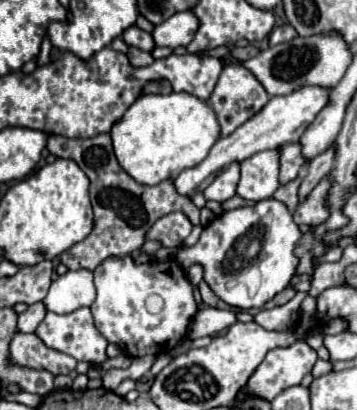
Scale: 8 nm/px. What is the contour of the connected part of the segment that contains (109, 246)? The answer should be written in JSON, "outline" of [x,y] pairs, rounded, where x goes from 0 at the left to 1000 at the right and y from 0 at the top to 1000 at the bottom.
{"outline":[[[305,324],[272,329],[261,339],[193,339],[171,329],[143,329],[132,363],[182,388],[204,388],[249,432],[255,456],[255,500],[266,520],[266,554],[244,583],[204,598],[171,622],[171,641],[193,656],[272,656],[305,627],[350,627],[384,612],[406,593],[406,563],[457,524],[485,515],[518,515],[541,549],[557,549],[557,510],[541,500],[535,485],[496,476],[485,466],[485,441],[462,441],[445,451],[395,451],[373,432],[361,432],[322,388],[317,354]]]}

